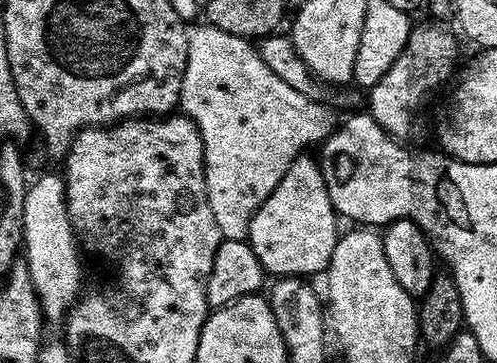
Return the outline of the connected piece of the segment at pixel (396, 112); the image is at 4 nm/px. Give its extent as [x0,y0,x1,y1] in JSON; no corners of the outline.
[368,21,459,141]

